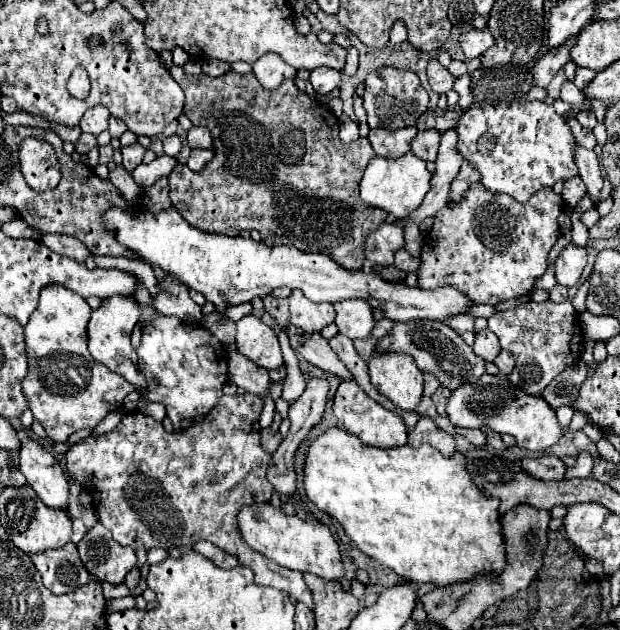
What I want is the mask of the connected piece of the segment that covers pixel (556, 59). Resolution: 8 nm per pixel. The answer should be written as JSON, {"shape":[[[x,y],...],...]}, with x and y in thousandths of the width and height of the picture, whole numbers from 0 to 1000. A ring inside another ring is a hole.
{"shape":[[[921,57],[911,70],[905,70],[905,76],[895,76],[895,79],[885,79],[882,89],[876,89],[863,105],[860,105],[860,124],[863,124],[863,133],[869,140],[882,140],[882,133],[892,127],[892,121],[918,98],[918,79],[924,76],[924,70],[931,67],[931,57]]]}

